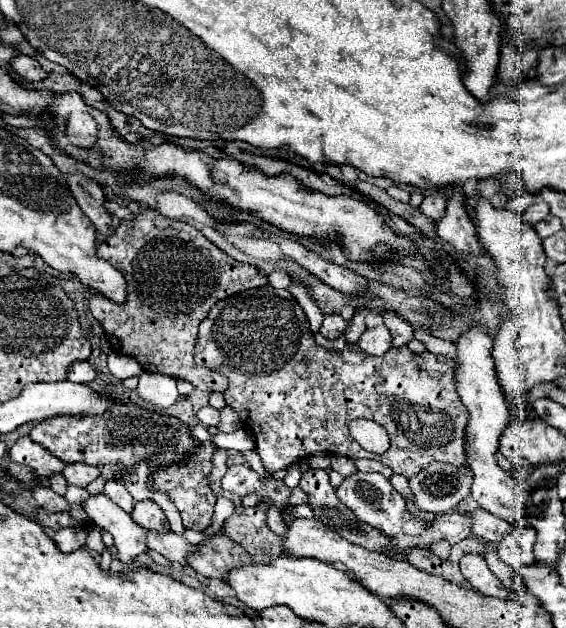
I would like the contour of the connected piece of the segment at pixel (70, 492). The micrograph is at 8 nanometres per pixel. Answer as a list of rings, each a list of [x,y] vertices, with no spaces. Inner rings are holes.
[[[69,485],[69,487],[67,487],[67,495],[64,497],[69,503],[83,503],[83,499],[89,497],[89,491],[87,491],[87,489],[81,489],[81,487]]]

